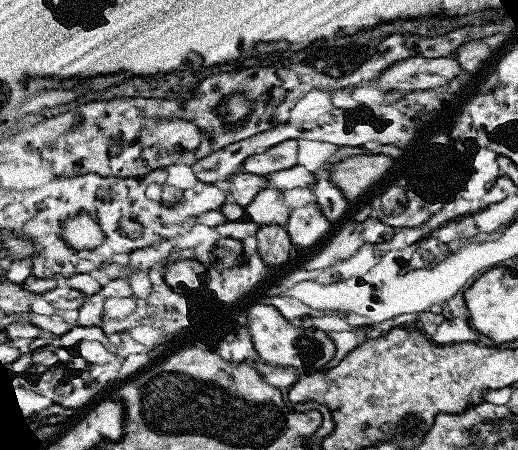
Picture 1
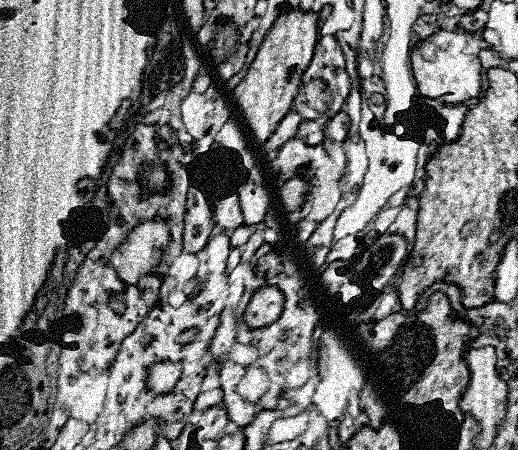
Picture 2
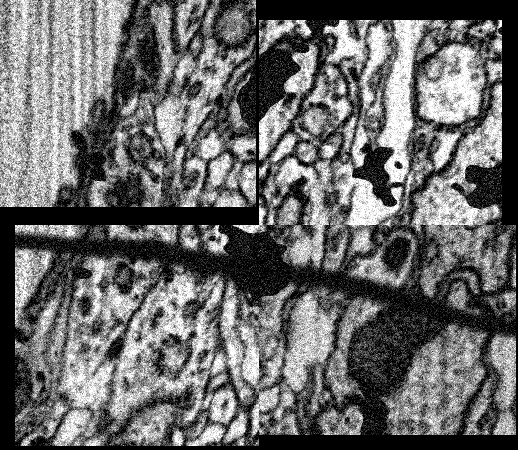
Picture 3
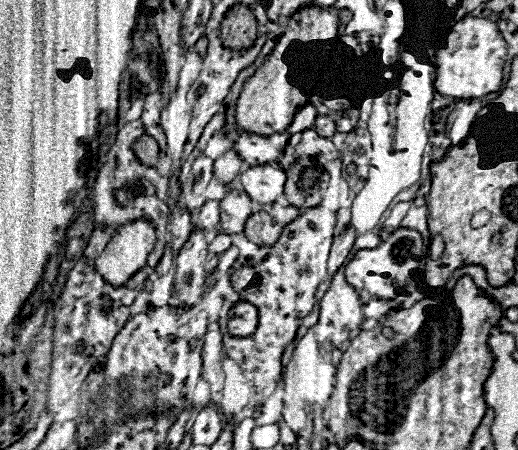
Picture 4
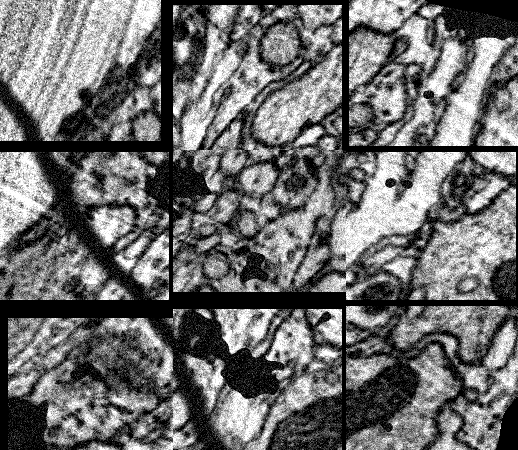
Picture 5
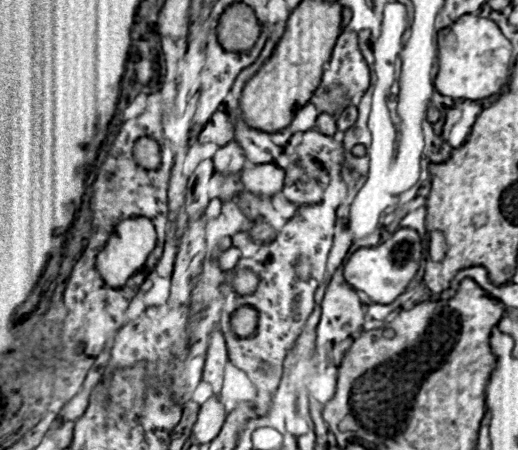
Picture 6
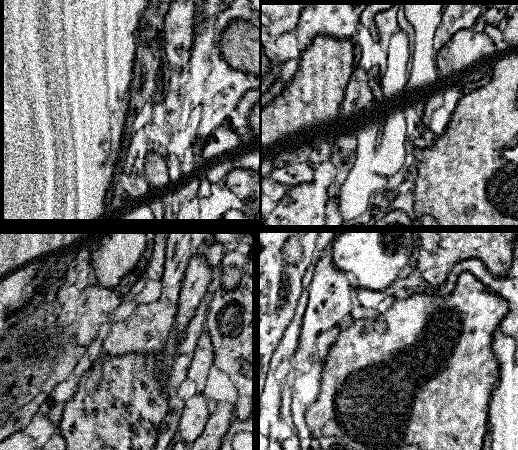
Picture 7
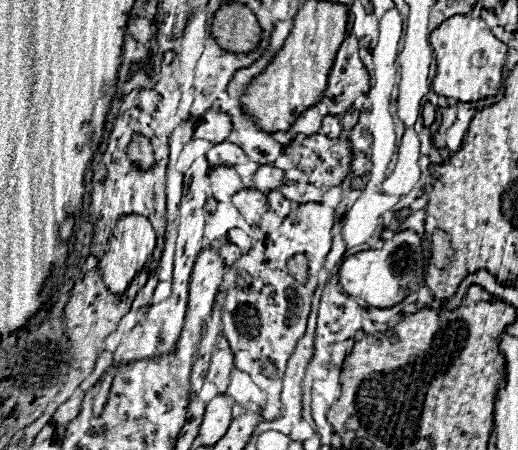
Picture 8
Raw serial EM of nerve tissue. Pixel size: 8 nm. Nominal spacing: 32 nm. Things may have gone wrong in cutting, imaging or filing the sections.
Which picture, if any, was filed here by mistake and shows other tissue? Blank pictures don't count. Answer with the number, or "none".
none

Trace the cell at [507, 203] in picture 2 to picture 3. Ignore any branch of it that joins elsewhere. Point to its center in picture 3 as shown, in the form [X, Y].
[462, 207]

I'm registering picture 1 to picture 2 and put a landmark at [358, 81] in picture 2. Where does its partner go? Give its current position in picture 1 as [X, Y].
[430, 232]

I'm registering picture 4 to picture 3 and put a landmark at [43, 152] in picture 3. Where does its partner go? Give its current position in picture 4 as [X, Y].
[48, 156]

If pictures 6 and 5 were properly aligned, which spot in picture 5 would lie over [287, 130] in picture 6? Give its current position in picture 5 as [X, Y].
[290, 144]

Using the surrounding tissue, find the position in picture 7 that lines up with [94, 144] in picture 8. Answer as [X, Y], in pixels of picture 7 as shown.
[113, 164]

